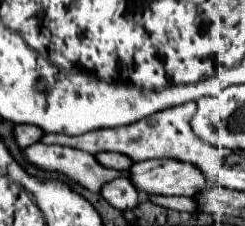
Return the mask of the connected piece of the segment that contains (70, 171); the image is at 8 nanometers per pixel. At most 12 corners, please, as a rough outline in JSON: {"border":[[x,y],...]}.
{"border":[[34,143],[24,161],[62,173],[84,189],[100,187],[128,171],[102,167],[74,147]]}

